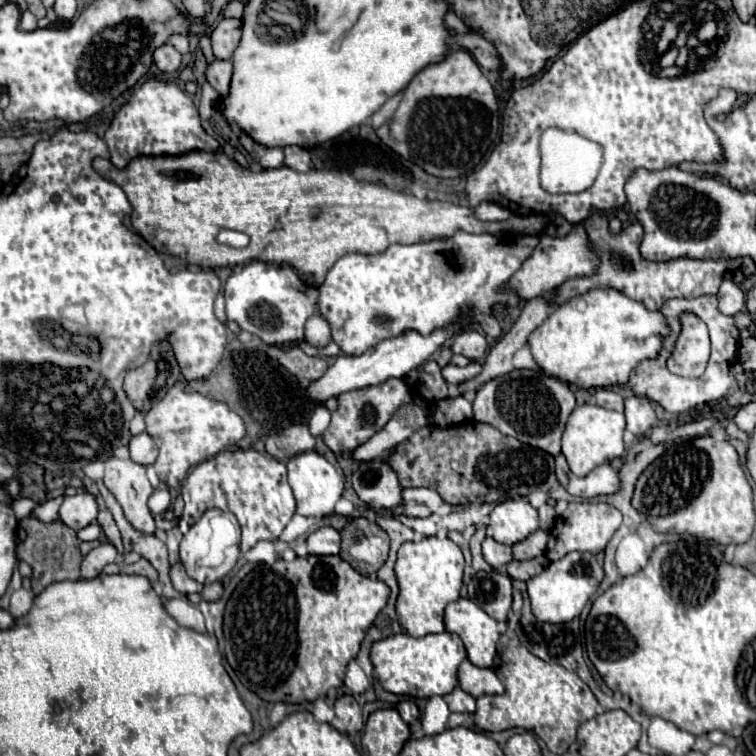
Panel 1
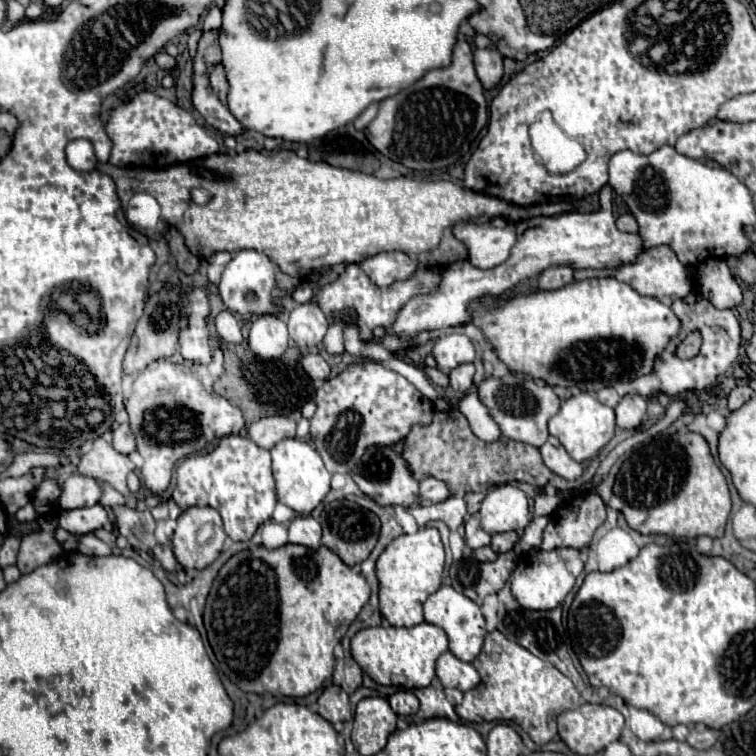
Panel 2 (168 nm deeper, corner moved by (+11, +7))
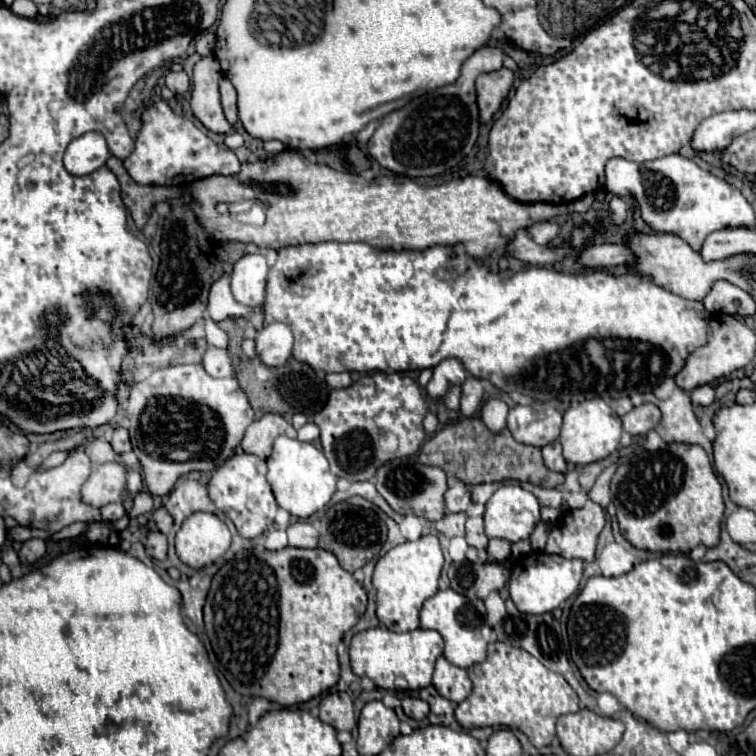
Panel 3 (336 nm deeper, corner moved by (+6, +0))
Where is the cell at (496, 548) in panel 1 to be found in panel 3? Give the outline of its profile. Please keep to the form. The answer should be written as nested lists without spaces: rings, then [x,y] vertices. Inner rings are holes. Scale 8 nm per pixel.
[[[470,517],[466,521],[466,541],[468,541],[470,547],[476,547],[476,549],[488,547],[488,537],[484,533],[482,517]]]

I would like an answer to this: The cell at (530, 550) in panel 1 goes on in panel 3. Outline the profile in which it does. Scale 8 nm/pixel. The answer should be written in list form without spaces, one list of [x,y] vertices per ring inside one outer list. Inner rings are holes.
[[[490,539],[488,545],[488,561],[490,563],[502,563],[510,557],[510,547],[512,543],[506,539]]]

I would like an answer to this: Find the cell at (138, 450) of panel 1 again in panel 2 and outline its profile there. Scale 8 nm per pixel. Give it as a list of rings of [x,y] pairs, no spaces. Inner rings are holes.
[[[119,424],[113,428],[113,448],[121,454],[129,454],[135,450],[135,436],[129,424]]]

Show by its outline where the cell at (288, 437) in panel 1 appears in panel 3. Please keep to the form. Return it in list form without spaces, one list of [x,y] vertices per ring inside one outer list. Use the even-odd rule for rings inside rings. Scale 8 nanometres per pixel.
[[[266,413],[262,419],[254,421],[248,429],[246,435],[242,439],[242,449],[246,453],[258,455],[262,459],[268,459],[274,447],[274,439],[280,435],[288,435],[288,437],[296,437],[296,429],[282,417],[282,415],[274,415],[274,413]]]

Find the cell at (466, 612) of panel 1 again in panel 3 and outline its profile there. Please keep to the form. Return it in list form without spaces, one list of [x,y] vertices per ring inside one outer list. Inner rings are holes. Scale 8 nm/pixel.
[[[454,589],[438,591],[422,605],[420,627],[434,629],[444,637],[444,657],[456,667],[468,669],[476,663],[482,663],[482,659],[486,659],[486,647],[490,643],[492,629],[486,623],[486,609],[480,599],[470,601],[464,595],[456,593]]]

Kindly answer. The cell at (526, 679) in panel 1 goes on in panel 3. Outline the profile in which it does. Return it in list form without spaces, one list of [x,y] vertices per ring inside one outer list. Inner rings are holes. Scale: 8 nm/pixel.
[[[500,641],[490,643],[486,661],[472,665],[468,675],[474,683],[472,695],[456,707],[456,719],[464,729],[506,725],[510,729],[520,729],[530,743],[540,749],[550,745],[556,737],[556,719],[580,709],[578,695],[562,675],[546,669],[528,651]]]

